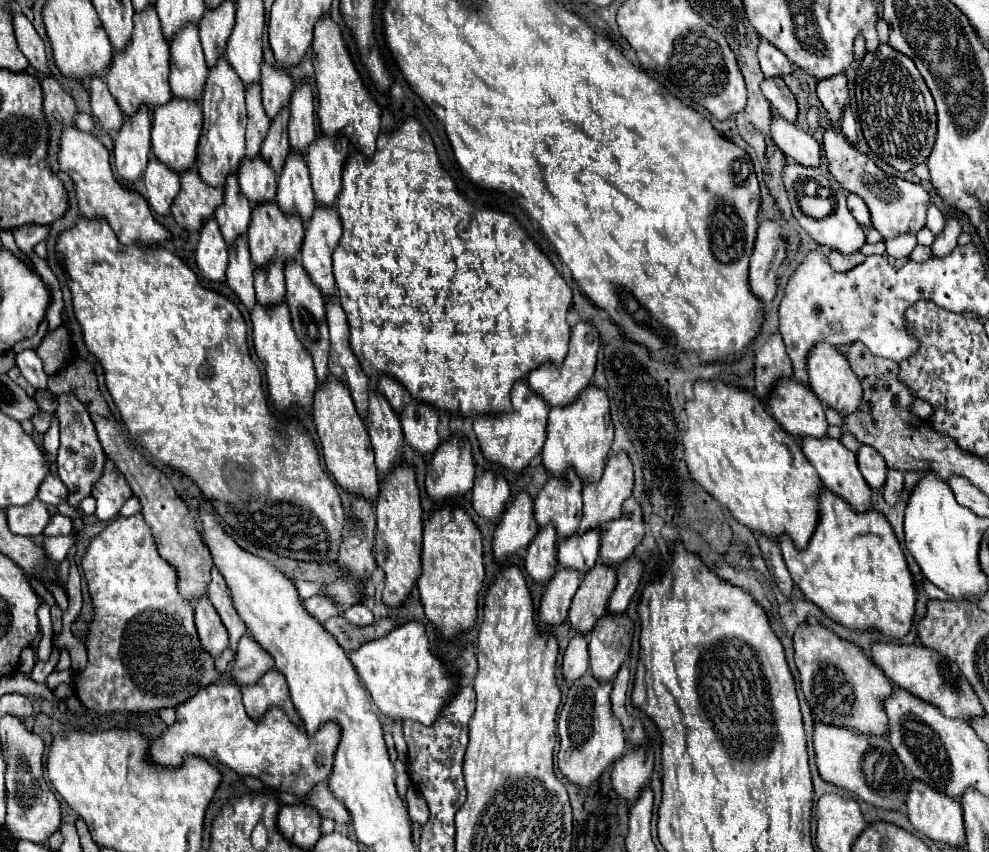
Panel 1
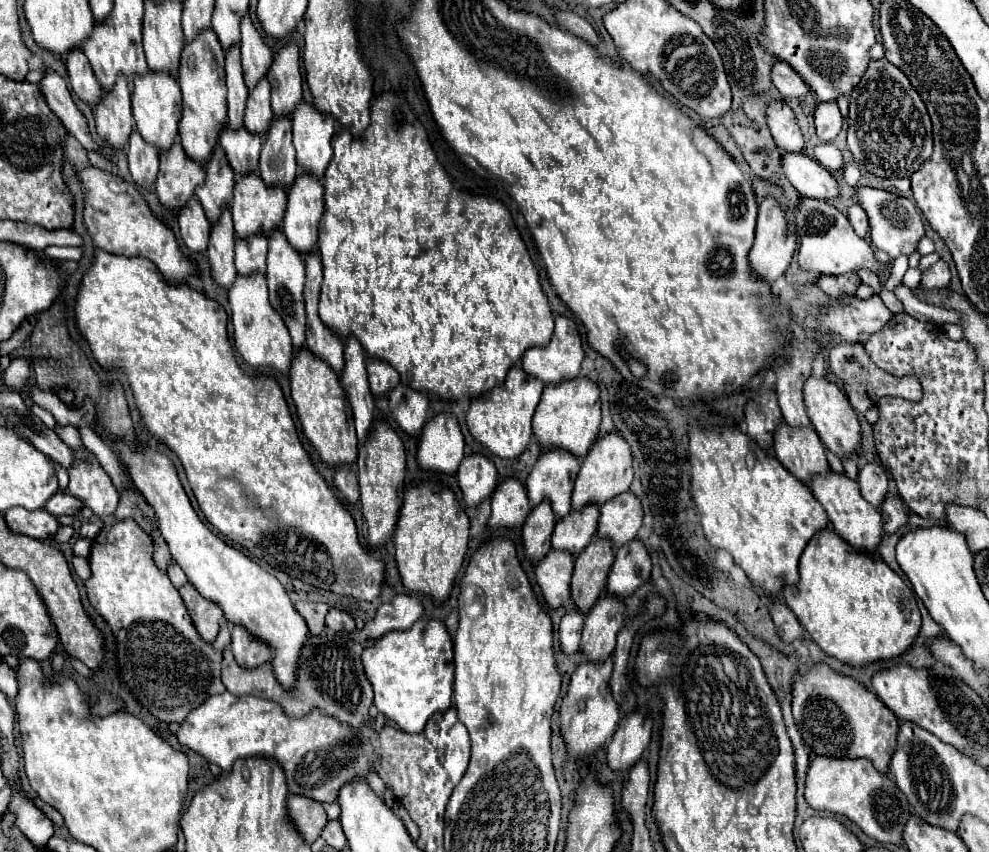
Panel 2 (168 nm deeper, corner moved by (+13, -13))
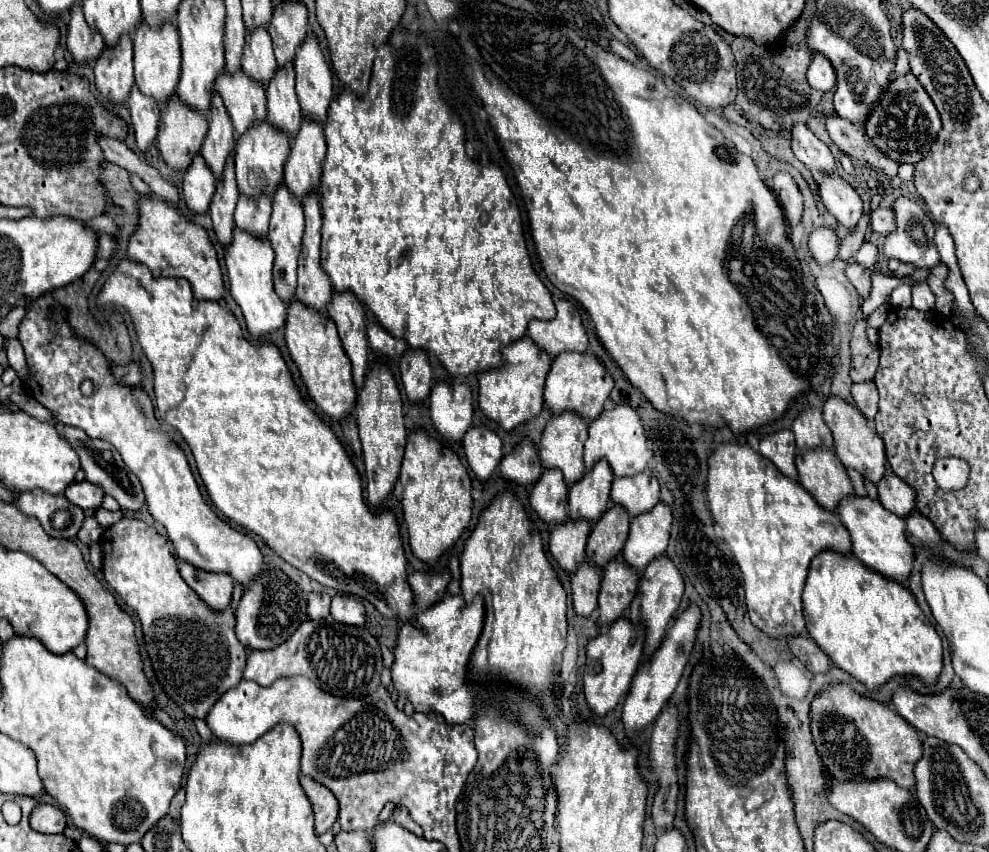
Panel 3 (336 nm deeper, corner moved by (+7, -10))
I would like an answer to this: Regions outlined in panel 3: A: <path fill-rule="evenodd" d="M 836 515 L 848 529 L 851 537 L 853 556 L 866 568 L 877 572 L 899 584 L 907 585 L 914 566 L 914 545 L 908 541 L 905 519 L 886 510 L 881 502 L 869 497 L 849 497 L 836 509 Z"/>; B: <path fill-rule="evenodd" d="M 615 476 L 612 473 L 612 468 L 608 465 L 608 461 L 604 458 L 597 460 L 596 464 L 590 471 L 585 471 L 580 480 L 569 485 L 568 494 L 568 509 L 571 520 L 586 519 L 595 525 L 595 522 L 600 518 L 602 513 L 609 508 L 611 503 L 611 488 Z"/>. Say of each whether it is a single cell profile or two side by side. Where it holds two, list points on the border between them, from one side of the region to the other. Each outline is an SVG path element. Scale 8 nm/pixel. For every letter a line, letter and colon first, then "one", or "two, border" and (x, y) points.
A: one
B: one

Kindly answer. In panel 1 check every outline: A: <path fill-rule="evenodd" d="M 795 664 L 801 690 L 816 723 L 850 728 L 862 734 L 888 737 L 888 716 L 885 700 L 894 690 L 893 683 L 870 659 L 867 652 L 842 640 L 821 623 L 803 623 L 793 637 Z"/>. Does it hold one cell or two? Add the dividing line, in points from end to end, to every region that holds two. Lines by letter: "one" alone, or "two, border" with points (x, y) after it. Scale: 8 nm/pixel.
A: one

